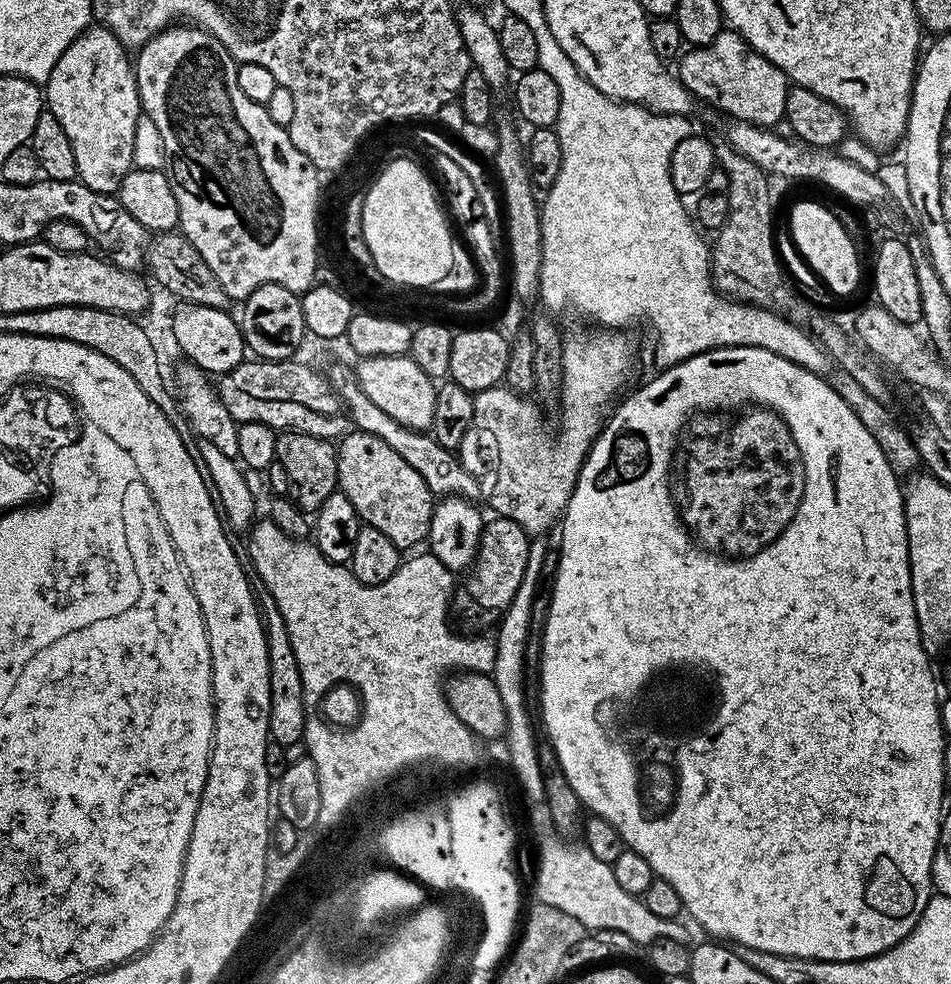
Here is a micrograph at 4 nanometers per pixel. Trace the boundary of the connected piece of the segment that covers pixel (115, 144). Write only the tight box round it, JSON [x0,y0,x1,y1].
[46,26,142,193]

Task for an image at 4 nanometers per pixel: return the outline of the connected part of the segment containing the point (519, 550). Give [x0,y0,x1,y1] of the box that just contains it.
[466,516,530,614]

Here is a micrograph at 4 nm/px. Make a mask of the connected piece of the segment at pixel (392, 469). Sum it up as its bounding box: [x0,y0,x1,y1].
[336,430,434,550]

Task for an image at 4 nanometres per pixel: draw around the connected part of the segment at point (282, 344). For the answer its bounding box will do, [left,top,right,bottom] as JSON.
[238,284,309,361]

